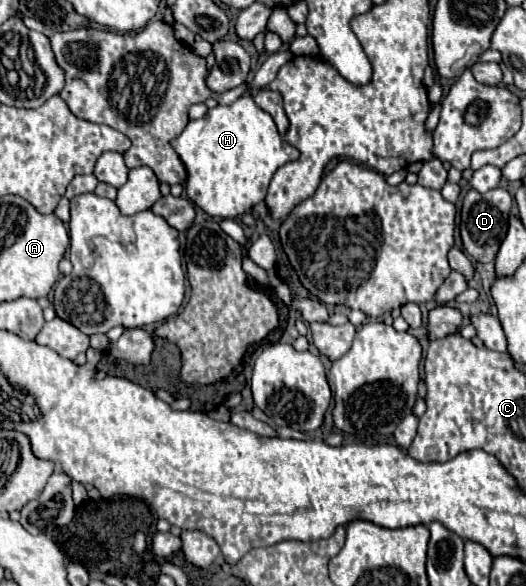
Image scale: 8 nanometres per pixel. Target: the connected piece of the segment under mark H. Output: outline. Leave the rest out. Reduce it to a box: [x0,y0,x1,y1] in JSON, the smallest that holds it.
[172,97,300,219]

